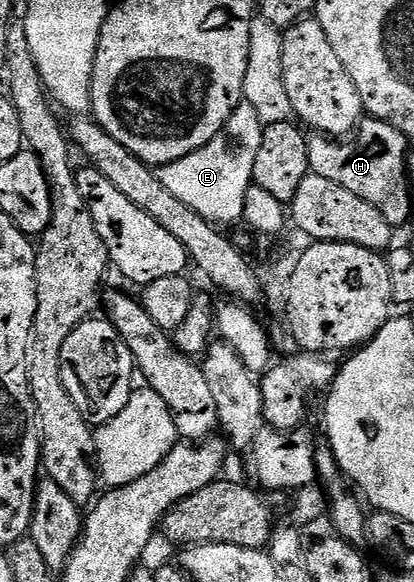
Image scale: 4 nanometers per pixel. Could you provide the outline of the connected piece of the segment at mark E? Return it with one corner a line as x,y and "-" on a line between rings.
241,101
238,107
238,122
239,118
240,150
231,146
227,137
221,136
190,152
190,156
159,167
158,170
162,184
166,184
166,188
170,188
170,192
182,200
182,204
190,204
190,208
194,208
194,212
202,215
207,222
221,227
228,226
231,222
239,223
243,219
246,192
254,184
254,156
258,156
258,148
262,148
265,125
258,120
254,108
250,108
246,101

